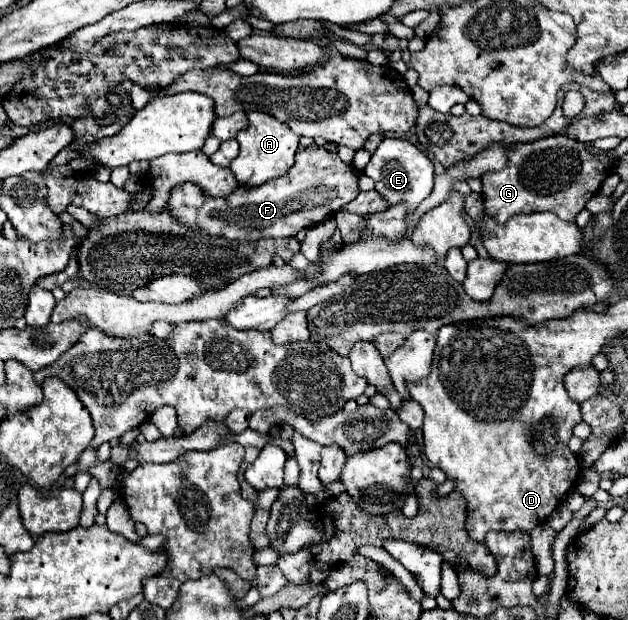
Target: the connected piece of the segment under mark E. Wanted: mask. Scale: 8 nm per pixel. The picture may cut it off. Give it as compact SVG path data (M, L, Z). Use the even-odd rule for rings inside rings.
M384 138L376 152L372 154L370 162L366 164L364 174L376 180L376 190L388 200L388 206L406 202L410 210L416 210L416 206L432 192L434 186L434 166L430 158L408 140Z

